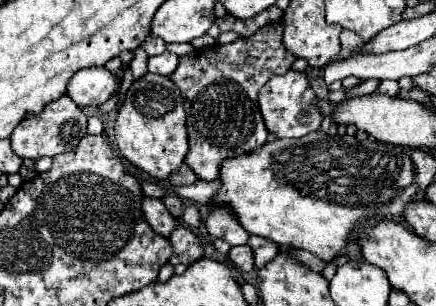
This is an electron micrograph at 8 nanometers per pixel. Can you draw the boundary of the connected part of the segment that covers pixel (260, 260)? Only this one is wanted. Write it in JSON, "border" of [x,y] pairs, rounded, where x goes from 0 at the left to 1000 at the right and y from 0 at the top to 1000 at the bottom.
{"border":[[[576,771],[567,797],[580,810],[585,876],[603,876],[640,824],[640,797],[622,791],[612,778],[599,778],[599,771]]]}

